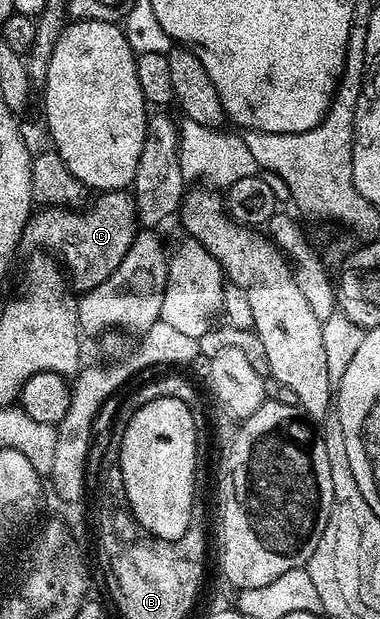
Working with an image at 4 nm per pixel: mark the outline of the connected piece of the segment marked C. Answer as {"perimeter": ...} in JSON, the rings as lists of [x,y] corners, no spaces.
{"perimeter":[[[128,190],[97,193],[83,208],[40,208],[28,219],[23,245],[58,256],[73,291],[93,290],[122,264],[138,233],[136,199]]]}

